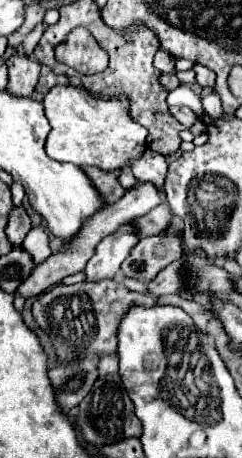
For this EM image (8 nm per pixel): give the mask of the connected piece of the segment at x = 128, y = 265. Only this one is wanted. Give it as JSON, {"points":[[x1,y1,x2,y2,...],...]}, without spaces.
{"points":[[154,235,144,237,122,265,126,277,138,281,152,281,166,265,182,259,184,241,180,235]]}

